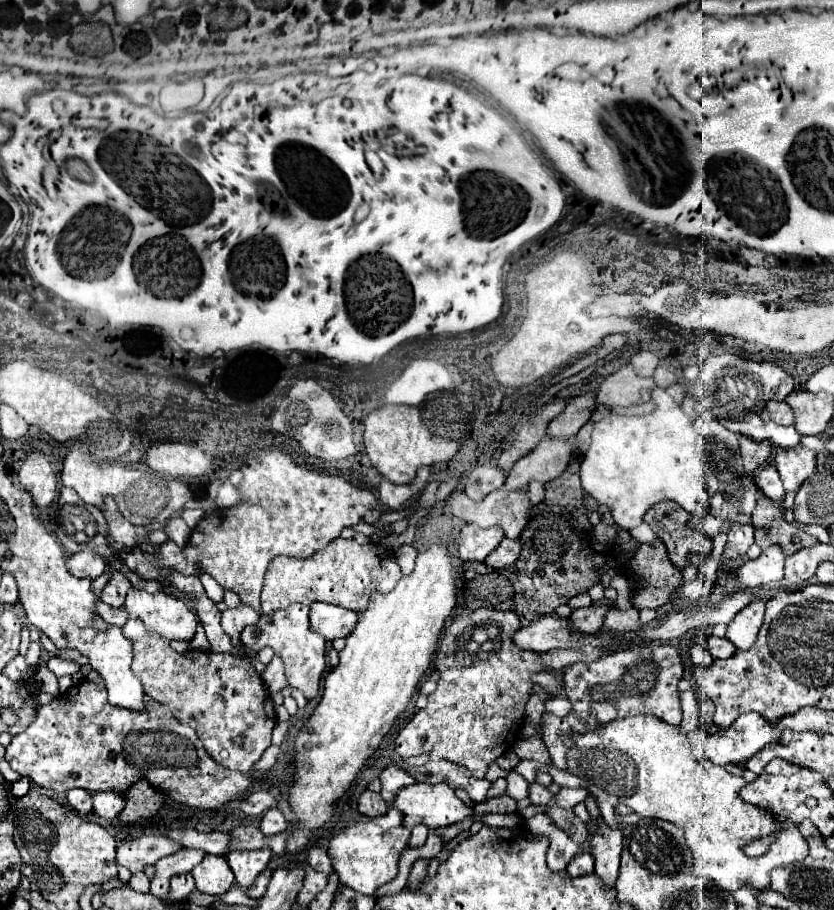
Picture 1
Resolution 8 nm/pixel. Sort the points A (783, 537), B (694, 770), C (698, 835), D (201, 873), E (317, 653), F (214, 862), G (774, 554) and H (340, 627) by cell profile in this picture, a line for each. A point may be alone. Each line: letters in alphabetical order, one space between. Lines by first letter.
A
B C
D F
E
G
H

